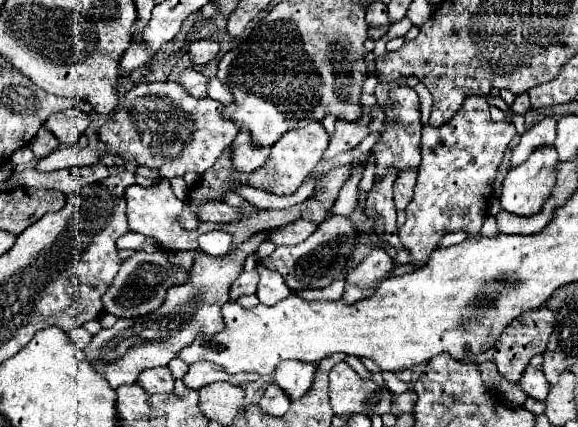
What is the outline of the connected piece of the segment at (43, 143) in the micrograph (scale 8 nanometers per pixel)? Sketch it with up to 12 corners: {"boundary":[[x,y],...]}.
{"boundary":[[41,128],[29,148],[37,158],[57,150],[61,142]]}

